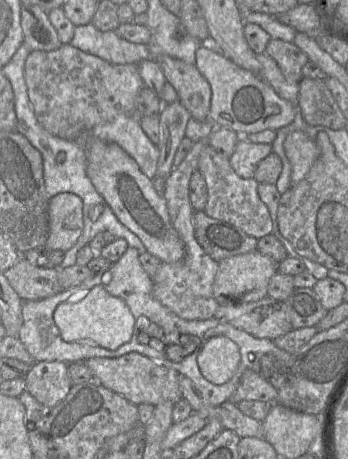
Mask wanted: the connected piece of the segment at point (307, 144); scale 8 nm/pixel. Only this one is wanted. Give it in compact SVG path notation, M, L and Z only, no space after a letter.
M300 130L290 132L283 146L291 164L291 184L296 185L305 178L319 158L320 147L316 140Z

